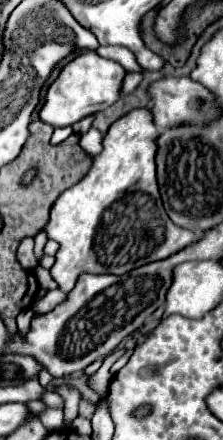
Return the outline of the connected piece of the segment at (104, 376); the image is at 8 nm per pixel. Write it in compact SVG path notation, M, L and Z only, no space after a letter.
M116 349L114 353L110 353L106 359L104 359L104 365L94 373L94 375L90 375L88 377L88 385L90 385L90 389L92 391L96 391L98 395L106 395L106 391L108 391L108 383L110 383L110 379L112 379L112 373L110 373L110 367L112 367L112 363L118 359L118 357L122 357L126 353L126 349Z

